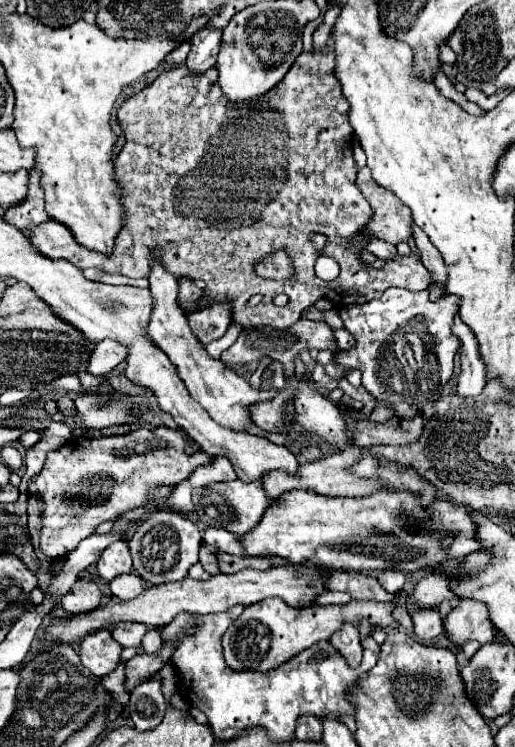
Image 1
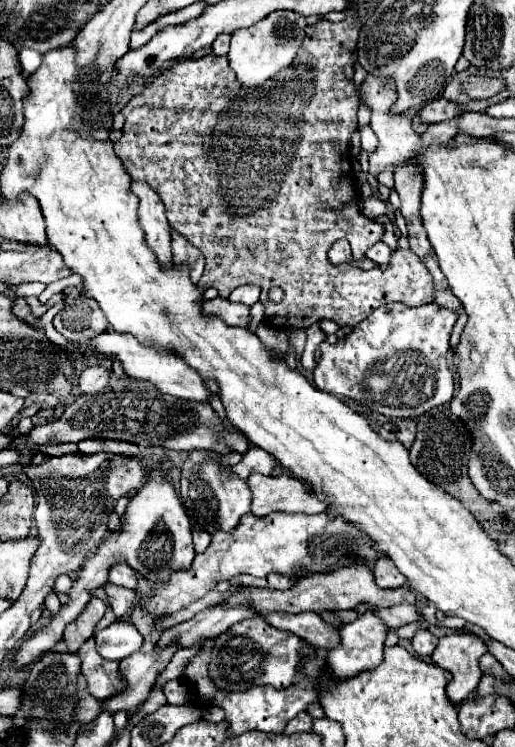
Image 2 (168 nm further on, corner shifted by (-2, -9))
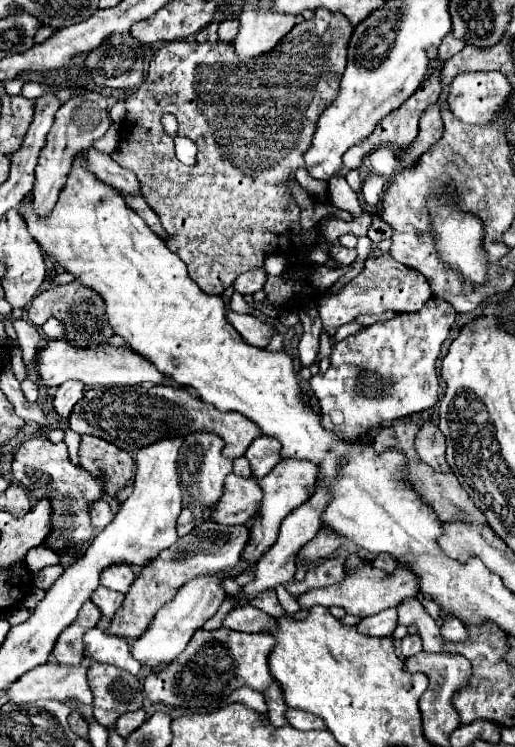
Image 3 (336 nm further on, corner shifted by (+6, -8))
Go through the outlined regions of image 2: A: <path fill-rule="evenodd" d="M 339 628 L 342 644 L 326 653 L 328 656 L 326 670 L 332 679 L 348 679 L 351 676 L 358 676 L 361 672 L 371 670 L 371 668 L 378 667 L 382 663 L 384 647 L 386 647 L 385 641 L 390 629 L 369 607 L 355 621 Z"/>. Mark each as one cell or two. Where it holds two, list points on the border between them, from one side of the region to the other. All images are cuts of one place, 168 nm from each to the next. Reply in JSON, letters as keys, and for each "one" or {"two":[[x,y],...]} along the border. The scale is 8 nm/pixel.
{"A":"one"}

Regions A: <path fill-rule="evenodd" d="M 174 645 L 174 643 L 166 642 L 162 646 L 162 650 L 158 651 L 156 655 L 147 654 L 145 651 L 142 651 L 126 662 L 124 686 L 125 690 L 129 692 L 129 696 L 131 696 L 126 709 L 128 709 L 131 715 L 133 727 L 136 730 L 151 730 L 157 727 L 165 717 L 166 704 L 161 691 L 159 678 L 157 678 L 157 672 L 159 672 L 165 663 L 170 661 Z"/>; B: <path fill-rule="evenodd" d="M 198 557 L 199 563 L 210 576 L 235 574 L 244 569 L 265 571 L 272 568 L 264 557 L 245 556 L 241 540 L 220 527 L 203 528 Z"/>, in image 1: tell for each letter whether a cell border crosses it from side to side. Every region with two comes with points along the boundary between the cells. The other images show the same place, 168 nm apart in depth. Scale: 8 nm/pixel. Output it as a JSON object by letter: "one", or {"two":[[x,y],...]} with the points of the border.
{"A":{"two":[[156,677],[147,678],[129,693]]},"B":{"two":[[202,543],[214,545],[218,549],[232,555],[245,556]]}}

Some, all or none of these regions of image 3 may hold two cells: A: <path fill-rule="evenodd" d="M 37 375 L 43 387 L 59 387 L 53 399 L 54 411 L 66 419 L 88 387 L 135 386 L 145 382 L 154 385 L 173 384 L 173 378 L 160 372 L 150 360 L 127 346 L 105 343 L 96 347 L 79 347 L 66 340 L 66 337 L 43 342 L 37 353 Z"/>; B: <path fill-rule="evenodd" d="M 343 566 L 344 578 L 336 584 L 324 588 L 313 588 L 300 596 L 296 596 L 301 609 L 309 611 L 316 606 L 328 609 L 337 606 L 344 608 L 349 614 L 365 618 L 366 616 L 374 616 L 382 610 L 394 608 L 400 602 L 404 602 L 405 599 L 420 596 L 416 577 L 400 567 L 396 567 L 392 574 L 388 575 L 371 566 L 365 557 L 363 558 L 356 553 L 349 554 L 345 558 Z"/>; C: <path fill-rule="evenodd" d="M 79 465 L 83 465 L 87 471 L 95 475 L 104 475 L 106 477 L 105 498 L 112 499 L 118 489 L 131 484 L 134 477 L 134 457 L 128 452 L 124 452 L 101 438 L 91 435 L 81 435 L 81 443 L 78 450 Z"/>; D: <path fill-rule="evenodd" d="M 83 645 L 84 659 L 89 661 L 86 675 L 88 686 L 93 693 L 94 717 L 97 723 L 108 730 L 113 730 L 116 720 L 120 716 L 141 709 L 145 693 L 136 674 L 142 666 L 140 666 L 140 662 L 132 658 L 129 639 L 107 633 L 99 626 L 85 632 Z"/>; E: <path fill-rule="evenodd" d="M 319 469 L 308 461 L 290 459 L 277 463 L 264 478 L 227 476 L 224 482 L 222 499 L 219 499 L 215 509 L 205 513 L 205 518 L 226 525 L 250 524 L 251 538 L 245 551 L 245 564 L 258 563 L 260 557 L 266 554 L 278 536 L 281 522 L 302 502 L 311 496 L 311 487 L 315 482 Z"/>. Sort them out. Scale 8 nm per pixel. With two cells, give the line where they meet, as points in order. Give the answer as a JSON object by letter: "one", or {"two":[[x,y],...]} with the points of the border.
{"A":{"two":[[58,386],[68,379],[78,379],[87,387]]},"B":"one","C":"one","D":{"two":[[89,662],[94,660],[110,663],[135,675]]},"E":{"two":[[258,479],[258,486],[262,491],[262,497],[257,515],[250,524]]}}

